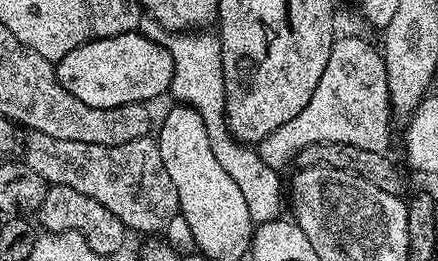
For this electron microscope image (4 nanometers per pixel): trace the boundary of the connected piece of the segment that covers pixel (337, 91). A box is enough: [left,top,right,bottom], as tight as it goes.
[297,35,389,151]

